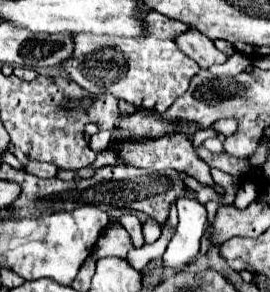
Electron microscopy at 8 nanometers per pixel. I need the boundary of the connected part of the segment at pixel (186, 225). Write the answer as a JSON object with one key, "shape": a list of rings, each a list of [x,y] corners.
{"shape":[[[179,197],[175,205],[179,211],[179,223],[163,255],[163,265],[181,269],[197,257],[199,243],[207,225],[207,211],[205,205],[195,197]]]}

